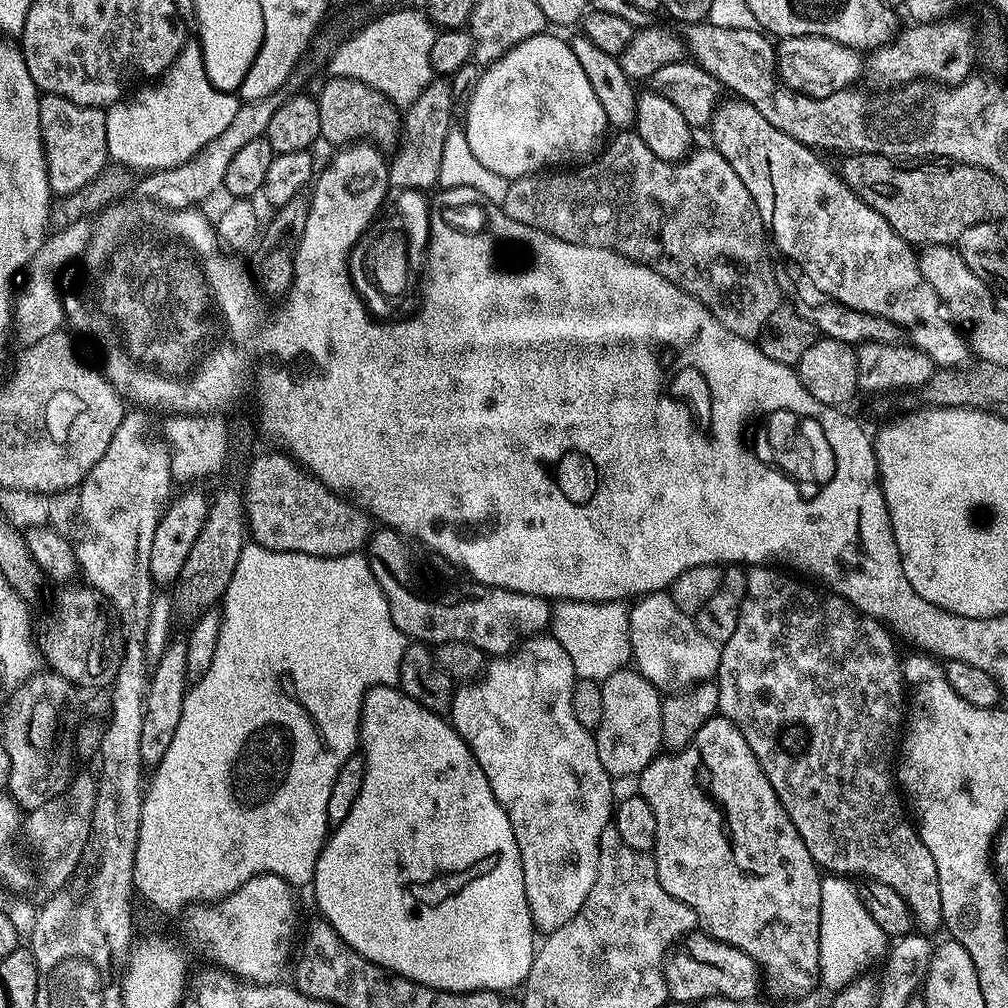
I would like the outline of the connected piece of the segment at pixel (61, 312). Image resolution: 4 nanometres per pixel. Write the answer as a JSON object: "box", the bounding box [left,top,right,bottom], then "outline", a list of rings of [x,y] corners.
{"box":[14,219,94,346],"outline":[[[87,219],[75,220],[73,224],[57,227],[44,241],[32,261],[28,263],[26,275],[28,281],[24,289],[19,289],[14,300],[14,336],[21,340],[21,345],[27,346],[46,338],[46,334],[61,331],[66,324],[65,297],[60,297],[60,288],[56,279],[64,272],[67,264],[83,257],[89,249],[94,235],[94,228]]]}

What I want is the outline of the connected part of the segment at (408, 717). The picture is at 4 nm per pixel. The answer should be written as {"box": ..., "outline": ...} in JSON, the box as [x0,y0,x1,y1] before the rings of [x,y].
{"box":[310,684,538,994],"outline":[[[378,684],[364,695],[359,747],[366,762],[362,791],[358,793],[354,806],[350,806],[350,814],[346,814],[344,821],[331,829],[328,839],[324,841],[324,849],[320,851],[316,872],[312,875],[310,888],[316,891],[319,915],[340,935],[342,942],[346,942],[358,954],[379,968],[387,968],[389,972],[408,980],[443,992],[490,990],[504,994],[507,988],[519,989],[530,974],[530,966],[538,947],[537,941],[532,941],[534,925],[526,898],[522,858],[514,830],[510,826],[507,807],[500,804],[498,798],[494,798],[494,790],[490,790],[490,782],[486,774],[482,774],[482,766],[478,766],[470,746],[466,746],[466,742],[441,713],[431,712],[426,706],[414,702],[414,698],[410,698],[399,687]]]}

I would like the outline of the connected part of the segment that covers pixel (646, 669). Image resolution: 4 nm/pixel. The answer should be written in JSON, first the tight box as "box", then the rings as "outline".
{"box":[628,592,721,694],"outline":[[[651,592],[647,596],[641,597],[631,605],[628,616],[630,618],[630,646],[635,671],[641,672],[655,688],[671,694],[715,677],[720,665],[721,645],[706,638],[706,634],[702,634],[702,630],[698,630],[695,619],[689,613],[678,610],[669,593]]]}

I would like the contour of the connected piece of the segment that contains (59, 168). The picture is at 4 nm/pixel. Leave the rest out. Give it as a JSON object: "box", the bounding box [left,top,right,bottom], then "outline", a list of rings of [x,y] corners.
{"box":[40,97,110,198],"outline":[[[40,97],[40,129],[44,143],[44,157],[48,167],[48,185],[53,197],[63,198],[82,190],[105,171],[110,157],[106,146],[105,109],[78,106],[70,98]]]}

